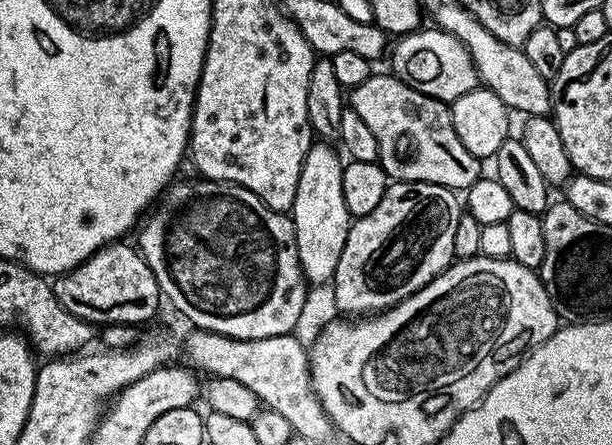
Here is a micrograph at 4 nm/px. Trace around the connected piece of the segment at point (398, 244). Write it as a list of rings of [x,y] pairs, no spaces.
[[[392,182],[385,197],[381,197],[377,204],[377,209],[373,209],[373,213],[358,216],[345,237],[345,249],[341,249],[341,261],[337,261],[333,280],[336,309],[344,311],[347,317],[378,313],[397,306],[405,301],[405,297],[429,285],[429,281],[450,267],[455,259],[453,237],[457,233],[460,214],[460,196],[450,187],[432,183]]]

